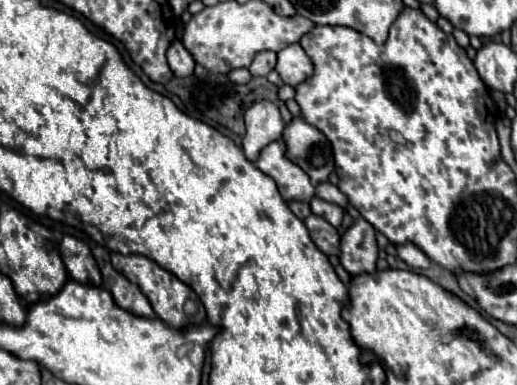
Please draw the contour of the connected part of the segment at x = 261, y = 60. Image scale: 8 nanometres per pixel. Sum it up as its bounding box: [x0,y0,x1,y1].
[248,51,276,75]

